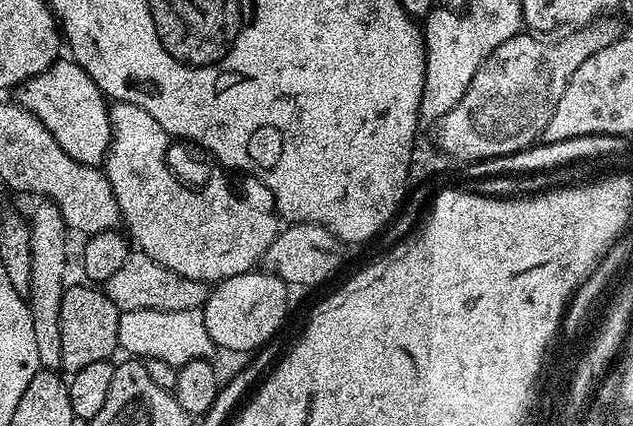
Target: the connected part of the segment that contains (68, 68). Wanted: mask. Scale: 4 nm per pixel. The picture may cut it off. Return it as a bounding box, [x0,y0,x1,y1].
[17,58,110,165]

